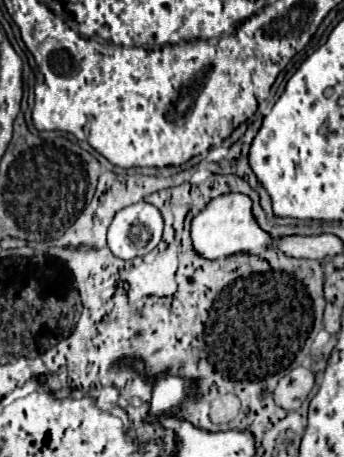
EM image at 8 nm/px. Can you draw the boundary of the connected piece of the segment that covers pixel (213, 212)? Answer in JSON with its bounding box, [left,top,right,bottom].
[192,193,270,259]

